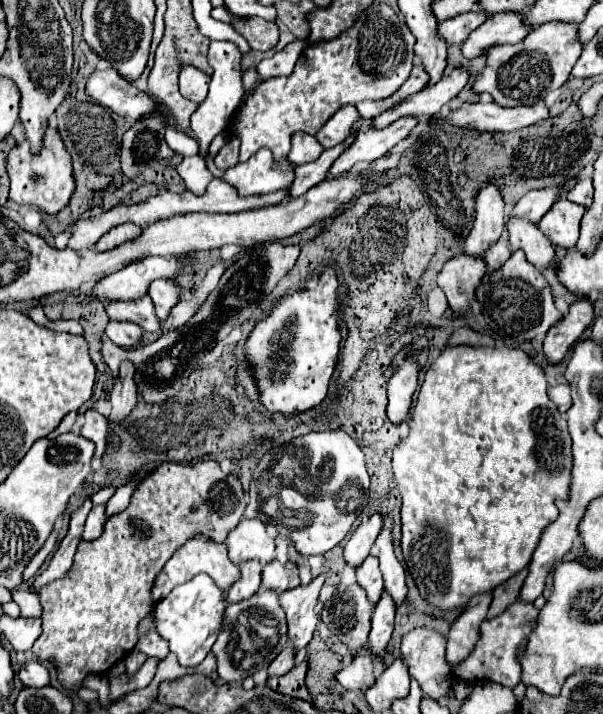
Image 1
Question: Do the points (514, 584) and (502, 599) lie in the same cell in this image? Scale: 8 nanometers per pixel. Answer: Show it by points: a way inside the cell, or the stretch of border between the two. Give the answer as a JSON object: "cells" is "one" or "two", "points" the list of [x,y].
{"cells":"one","points":[[510,593]]}

